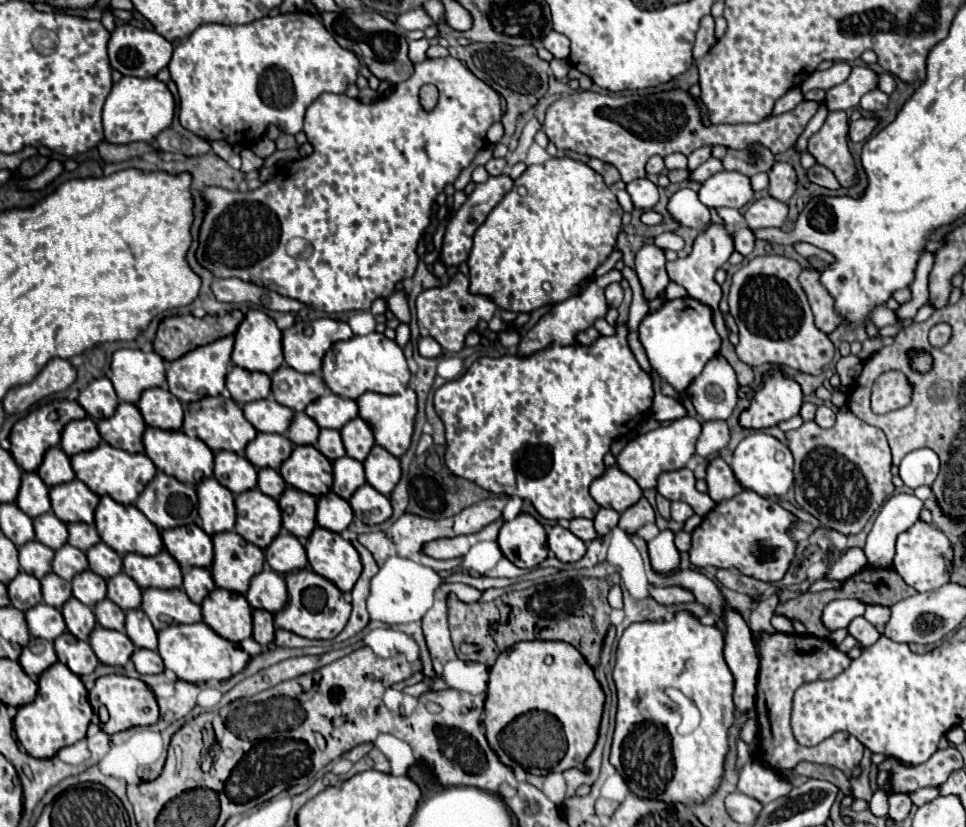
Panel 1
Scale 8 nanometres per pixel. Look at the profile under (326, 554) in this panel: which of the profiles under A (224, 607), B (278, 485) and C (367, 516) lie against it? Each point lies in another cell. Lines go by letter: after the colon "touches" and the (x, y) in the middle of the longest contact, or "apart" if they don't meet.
A: apart
B: apart
C: apart

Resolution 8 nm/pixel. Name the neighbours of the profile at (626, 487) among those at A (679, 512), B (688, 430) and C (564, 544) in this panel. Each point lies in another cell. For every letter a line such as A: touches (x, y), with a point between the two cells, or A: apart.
A: apart
B: touches (629, 475)
C: apart

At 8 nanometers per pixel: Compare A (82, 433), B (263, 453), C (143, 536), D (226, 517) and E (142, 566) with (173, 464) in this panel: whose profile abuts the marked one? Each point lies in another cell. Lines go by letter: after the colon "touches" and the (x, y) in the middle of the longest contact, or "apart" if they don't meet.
A: apart
B: apart
C: apart
D: touches (201, 480)
E: apart

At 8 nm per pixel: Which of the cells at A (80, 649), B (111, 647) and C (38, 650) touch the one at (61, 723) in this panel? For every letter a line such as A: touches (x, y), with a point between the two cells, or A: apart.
A: touches (69, 668)
B: apart
C: touches (46, 669)

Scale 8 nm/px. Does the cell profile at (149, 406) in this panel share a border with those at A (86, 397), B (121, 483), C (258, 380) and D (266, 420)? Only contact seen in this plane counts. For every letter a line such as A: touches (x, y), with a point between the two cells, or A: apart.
A: apart
B: apart
C: apart
D: apart

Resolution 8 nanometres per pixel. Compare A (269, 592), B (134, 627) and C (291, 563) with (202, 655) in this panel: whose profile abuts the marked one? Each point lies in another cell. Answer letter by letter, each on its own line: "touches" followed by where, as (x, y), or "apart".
A: apart
B: touches (157, 640)
C: apart

